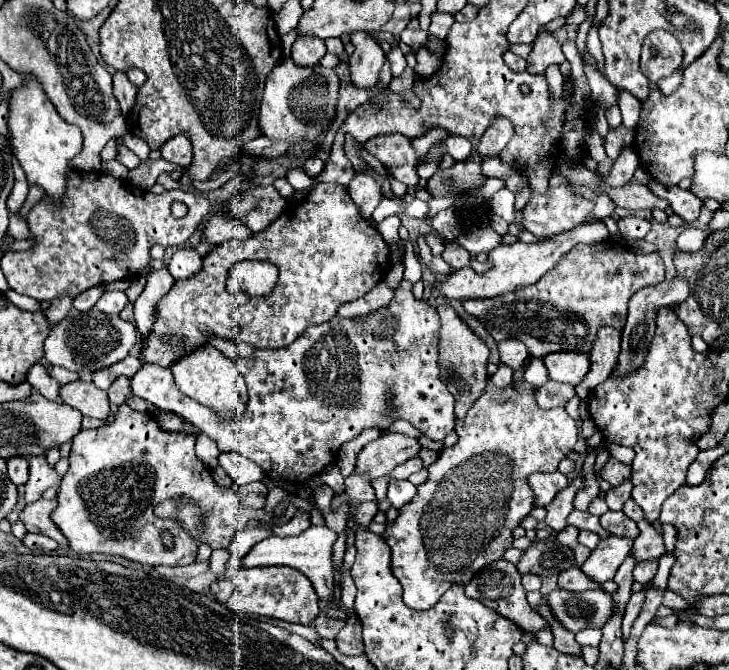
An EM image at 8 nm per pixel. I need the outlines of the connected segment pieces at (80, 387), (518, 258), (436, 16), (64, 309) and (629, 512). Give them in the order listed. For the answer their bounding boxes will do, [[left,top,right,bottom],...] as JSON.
[[60,381,110,421],[438,221,610,299],[430,11,454,39],[44,297,72,327],[622,499,644,523]]

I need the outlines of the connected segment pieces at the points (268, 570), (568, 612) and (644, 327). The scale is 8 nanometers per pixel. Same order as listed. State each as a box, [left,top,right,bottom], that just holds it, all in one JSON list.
[[226,567,318,625],[546,589,612,633],[612,279,688,379]]

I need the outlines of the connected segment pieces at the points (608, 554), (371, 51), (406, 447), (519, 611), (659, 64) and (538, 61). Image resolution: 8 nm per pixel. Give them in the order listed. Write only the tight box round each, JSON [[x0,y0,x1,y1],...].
[[580,535,632,583],[350,35,386,87],[356,433,422,479],[466,559,550,633],[640,31,682,83],[528,29,566,75]]

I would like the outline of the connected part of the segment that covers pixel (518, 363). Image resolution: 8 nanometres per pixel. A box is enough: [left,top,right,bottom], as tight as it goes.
[498,341,528,371]

